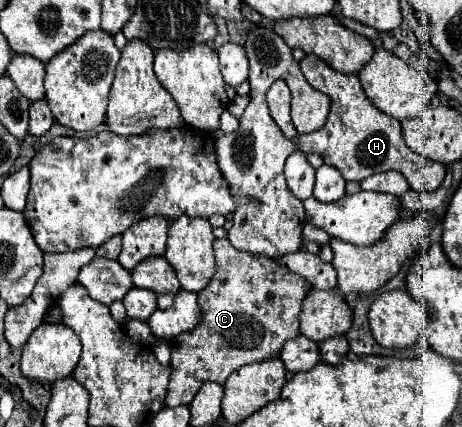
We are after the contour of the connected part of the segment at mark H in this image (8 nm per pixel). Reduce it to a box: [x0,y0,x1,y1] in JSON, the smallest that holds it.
[266,54,446,192]

